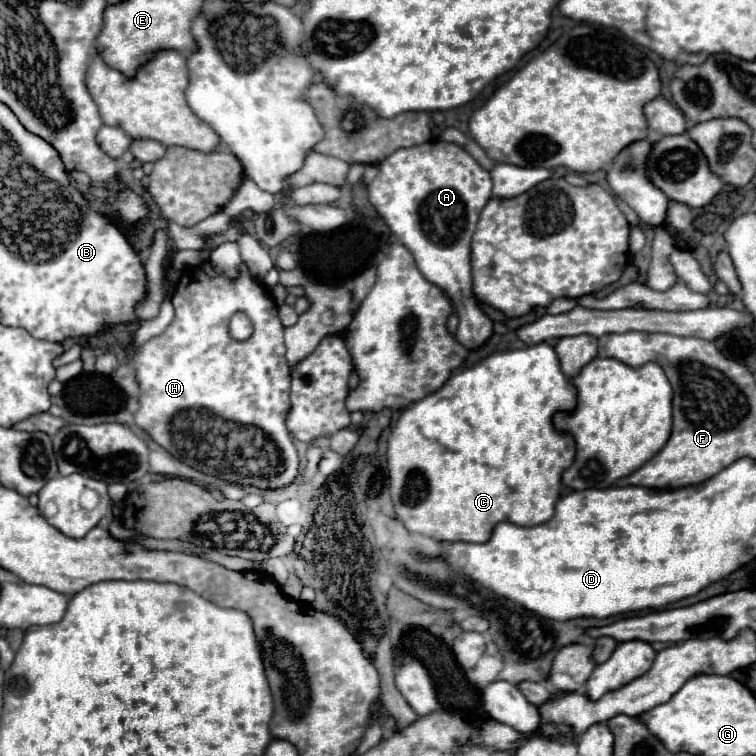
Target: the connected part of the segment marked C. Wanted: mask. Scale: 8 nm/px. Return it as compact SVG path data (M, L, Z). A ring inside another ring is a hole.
M536 343L526 349L516 351L504 351L504 353L492 353L486 359L474 363L472 367L460 369L450 375L450 379L434 393L426 395L420 401L414 401L398 419L396 427L390 433L388 439L388 475L390 475L390 495L394 501L394 509L398 519L404 523L404 527L412 533L426 535L434 541L466 541L466 543L486 543L492 535L492 529L500 521L510 521L516 525L540 525L546 523L554 515L554 505L560 497L560 483L562 473L572 465L576 443L570 433L558 431L552 423L556 413L570 413L576 409L576 387L574 383L562 373L560 361L554 353L554 347L548 343Z

